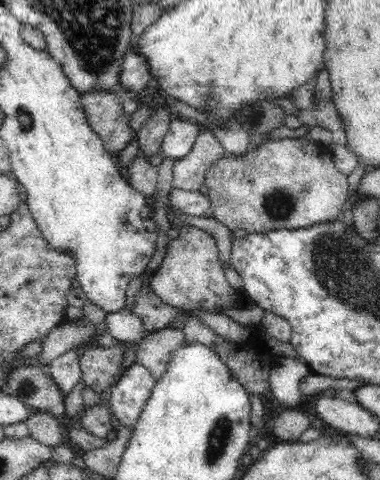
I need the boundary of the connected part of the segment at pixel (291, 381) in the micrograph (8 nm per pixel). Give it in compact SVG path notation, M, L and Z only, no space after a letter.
M283 357L277 363L273 363L269 383L272 395L281 405L282 411L291 411L299 407L301 403L299 380L311 373L311 369L304 360Z

